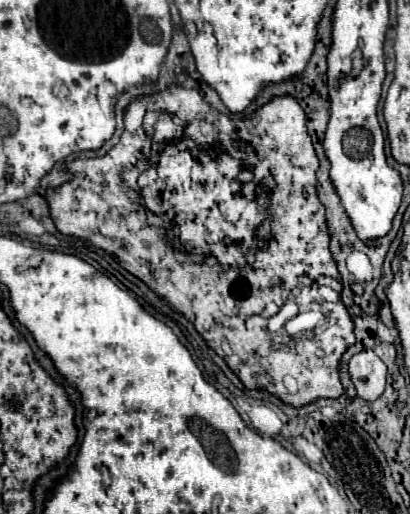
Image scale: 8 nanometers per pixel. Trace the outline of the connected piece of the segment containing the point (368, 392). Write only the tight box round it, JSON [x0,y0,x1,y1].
[348,350,386,400]

